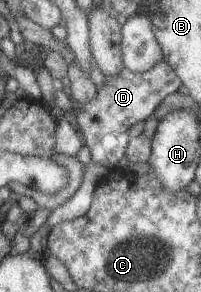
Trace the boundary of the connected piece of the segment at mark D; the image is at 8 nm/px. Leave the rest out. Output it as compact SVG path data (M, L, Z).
M165 60L156 63L154 68L143 73L135 73L129 68L122 67L115 77L106 75L103 84L97 86L96 96L86 102L86 104L75 104L74 107L76 109L76 122L80 126L80 135L91 150L92 164L100 163L107 166L108 170L114 167L125 156L125 150L131 139L131 136L128 135L128 130L132 128L132 125L136 124L136 122L145 121L160 106L164 98L177 92L181 85L180 77Z

